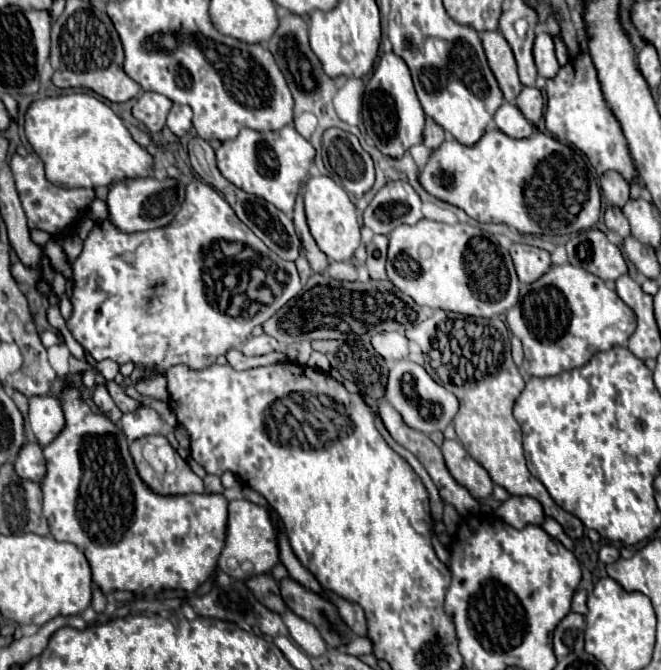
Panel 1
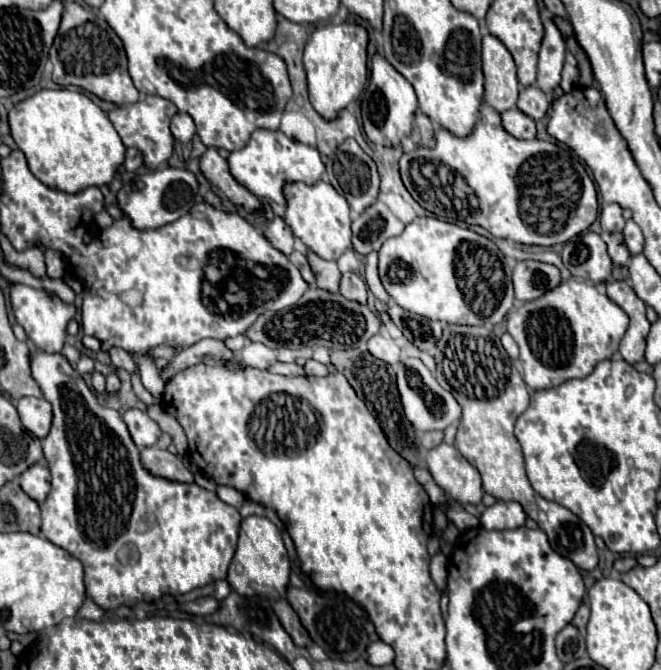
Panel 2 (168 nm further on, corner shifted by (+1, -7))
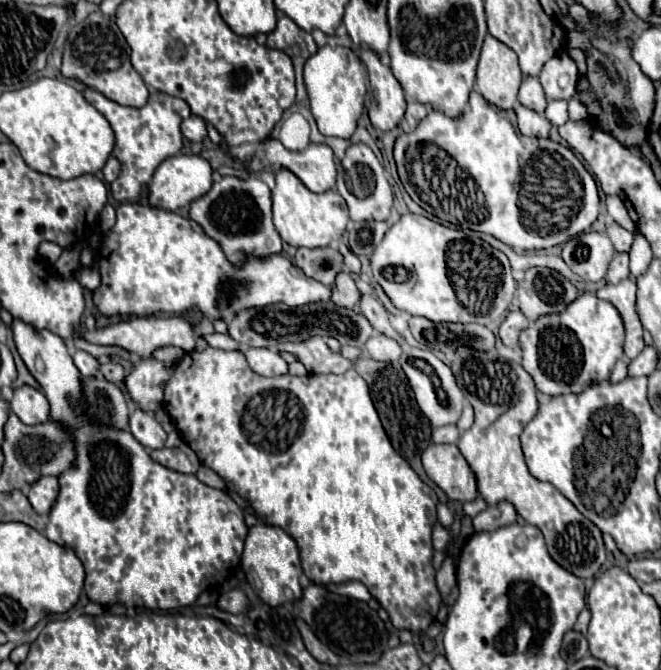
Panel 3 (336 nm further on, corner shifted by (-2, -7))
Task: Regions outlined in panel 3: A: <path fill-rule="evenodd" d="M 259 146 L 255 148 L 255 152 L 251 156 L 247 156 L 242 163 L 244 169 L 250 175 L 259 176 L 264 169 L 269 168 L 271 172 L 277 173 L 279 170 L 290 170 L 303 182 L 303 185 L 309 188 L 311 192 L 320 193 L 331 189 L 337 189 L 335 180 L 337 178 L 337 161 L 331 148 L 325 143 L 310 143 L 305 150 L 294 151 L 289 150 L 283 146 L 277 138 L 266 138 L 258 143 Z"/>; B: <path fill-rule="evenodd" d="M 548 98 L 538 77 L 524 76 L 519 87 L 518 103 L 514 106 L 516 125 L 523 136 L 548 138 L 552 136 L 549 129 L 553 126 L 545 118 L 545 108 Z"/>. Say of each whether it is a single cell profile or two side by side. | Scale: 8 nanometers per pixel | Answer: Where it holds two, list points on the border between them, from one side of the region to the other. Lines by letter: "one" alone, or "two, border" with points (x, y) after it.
A: one
B: two, border (518, 103), (520, 102), (543, 116)

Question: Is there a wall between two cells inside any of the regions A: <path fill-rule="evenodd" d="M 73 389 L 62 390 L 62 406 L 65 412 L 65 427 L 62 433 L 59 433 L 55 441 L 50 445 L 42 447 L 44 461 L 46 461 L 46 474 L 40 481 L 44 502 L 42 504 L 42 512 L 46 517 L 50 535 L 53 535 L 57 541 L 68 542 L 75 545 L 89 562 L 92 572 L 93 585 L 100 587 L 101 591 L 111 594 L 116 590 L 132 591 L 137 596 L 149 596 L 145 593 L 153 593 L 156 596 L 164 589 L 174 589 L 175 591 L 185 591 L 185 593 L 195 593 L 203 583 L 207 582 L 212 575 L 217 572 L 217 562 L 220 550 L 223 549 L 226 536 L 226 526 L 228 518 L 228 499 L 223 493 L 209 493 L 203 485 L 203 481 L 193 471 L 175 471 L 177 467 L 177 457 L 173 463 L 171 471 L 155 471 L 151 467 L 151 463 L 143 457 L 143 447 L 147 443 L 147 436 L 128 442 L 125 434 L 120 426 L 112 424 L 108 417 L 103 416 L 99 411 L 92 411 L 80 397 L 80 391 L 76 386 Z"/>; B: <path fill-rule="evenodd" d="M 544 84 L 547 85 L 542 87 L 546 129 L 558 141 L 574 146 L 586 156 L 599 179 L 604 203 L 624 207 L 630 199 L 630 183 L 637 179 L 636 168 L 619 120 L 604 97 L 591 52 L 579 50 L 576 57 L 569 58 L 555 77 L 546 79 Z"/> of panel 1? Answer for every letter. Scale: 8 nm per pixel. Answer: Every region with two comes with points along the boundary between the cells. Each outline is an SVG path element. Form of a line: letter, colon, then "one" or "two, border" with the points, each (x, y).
A: two, border (129, 443), (127, 448), (133, 461), (135, 472), (157, 495), (210, 493)
B: two, border (598, 177), (607, 169), (613, 169), (630, 182)

